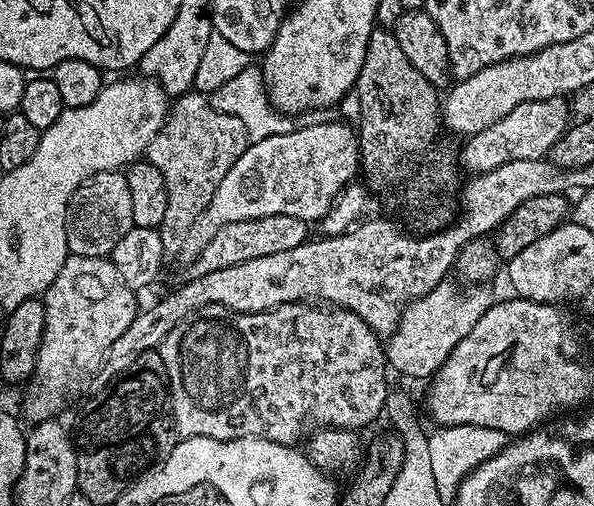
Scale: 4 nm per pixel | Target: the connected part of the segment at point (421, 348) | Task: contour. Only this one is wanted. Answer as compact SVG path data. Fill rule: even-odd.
M443 281L430 293L418 297L405 307L400 325L387 336L386 358L389 368L400 375L409 375L412 379L431 380L446 361L450 349L462 341L478 325L482 313L490 309L494 296L487 291L484 285L468 285L459 287L451 281Z

